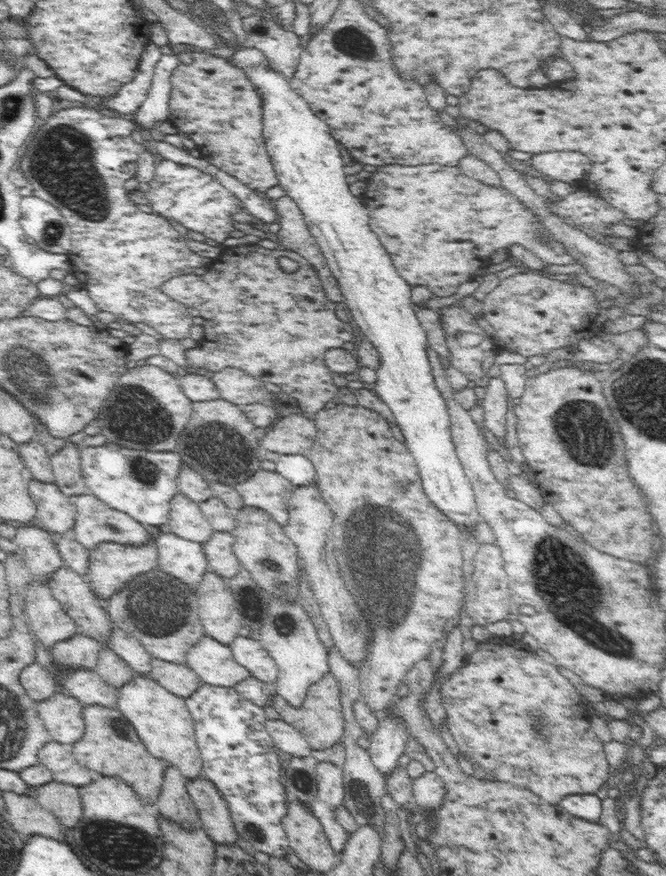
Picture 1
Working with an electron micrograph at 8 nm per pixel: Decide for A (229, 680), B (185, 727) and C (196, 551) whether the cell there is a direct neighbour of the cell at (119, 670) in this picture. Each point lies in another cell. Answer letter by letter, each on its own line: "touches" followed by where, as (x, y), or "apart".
A: apart
B: touches (127, 682)
C: apart

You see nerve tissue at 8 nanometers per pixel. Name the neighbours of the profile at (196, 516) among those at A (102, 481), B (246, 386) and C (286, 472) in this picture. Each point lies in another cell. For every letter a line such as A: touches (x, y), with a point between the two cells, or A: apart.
A: touches (170, 506)
B: apart
C: apart

